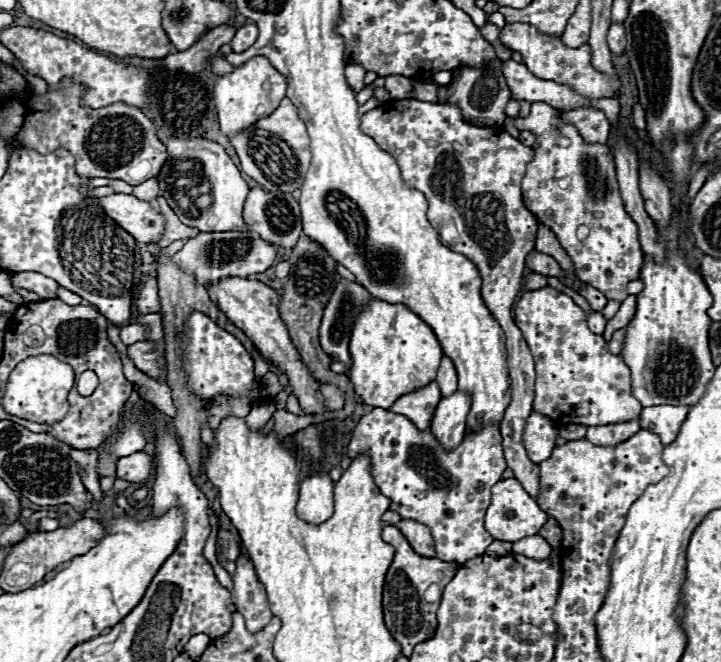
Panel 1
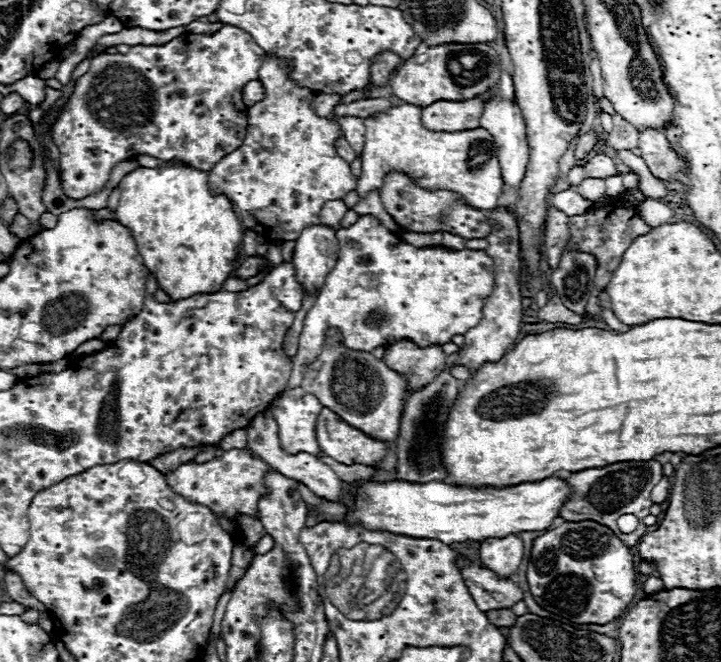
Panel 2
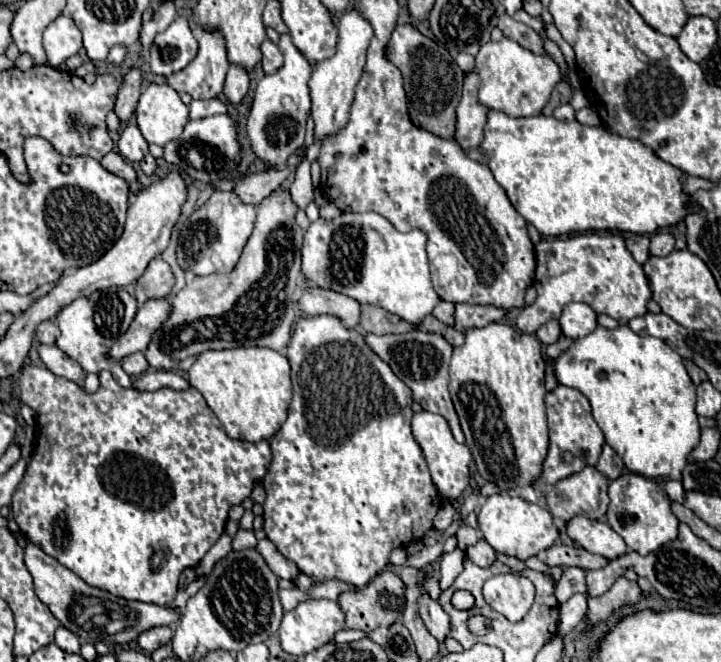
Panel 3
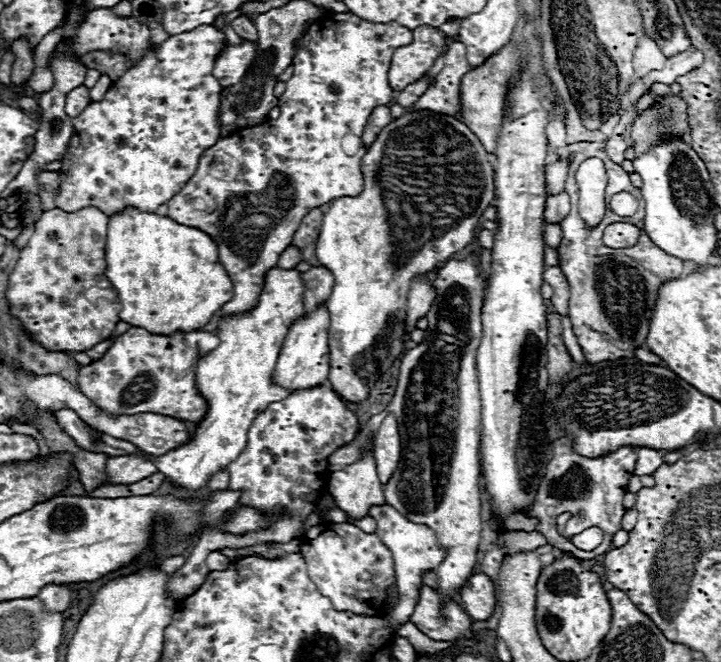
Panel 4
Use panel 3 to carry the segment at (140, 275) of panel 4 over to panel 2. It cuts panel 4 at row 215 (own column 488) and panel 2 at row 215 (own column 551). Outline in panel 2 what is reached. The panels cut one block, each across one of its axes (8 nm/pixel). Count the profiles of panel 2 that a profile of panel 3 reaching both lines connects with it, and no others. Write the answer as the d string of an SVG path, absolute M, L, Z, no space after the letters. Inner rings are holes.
M186 166L136 168L122 178L120 190L122 194L116 208L116 220L130 228L144 266L156 276L160 290L164 290L172 302L190 298L194 294L220 292L224 280L230 278L236 270L244 228L226 196L210 196L208 172Z

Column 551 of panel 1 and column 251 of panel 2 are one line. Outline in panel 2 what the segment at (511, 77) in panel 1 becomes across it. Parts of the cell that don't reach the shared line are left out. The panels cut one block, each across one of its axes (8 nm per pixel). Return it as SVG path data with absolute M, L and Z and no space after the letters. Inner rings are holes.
M252 80L252 82L248 82L244 86L244 90L242 90L242 102L246 106L252 106L254 102L260 102L262 98L264 98L264 86L262 86L262 82Z

